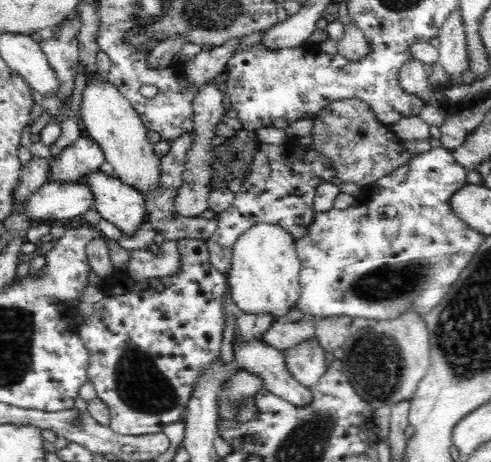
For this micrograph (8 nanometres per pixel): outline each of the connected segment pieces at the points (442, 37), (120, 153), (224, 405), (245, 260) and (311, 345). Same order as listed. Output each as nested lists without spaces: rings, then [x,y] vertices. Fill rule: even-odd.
[[[460,6],[450,15],[437,36],[440,41],[439,64],[445,69],[448,81],[458,82],[468,65],[467,37]]]
[[[91,78],[82,92],[79,112],[83,134],[102,148],[105,161],[113,166],[113,174],[122,183],[136,187],[144,196],[159,185],[161,159],[154,155],[154,146],[147,138],[148,129],[130,101],[114,84],[106,78]]]
[[[238,369],[232,378],[228,378],[218,392],[218,423],[220,421],[238,421],[237,408],[246,397],[254,397],[263,388],[261,378]]]
[[[253,224],[238,236],[231,252],[231,267],[227,272],[230,296],[243,313],[270,313],[274,322],[284,322],[284,316],[295,308],[302,290],[300,269],[294,237],[286,229],[278,224]]]
[[[317,339],[307,341],[283,350],[288,371],[294,379],[308,388],[312,388],[325,373],[326,351]]]

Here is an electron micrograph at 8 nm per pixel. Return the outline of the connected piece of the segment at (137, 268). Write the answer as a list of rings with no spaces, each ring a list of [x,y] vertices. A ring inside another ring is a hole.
[[[165,239],[159,245],[159,253],[152,253],[148,249],[129,251],[126,271],[138,283],[154,278],[167,278],[166,276],[172,276],[182,268],[177,240]]]

